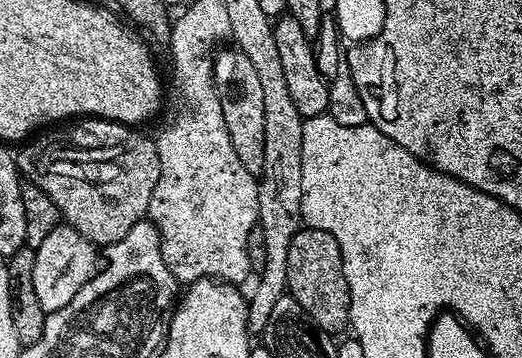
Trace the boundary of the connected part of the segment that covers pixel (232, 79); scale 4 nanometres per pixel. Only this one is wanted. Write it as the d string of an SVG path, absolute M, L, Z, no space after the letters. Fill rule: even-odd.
M238 48L220 49L215 56L215 87L221 100L221 112L225 116L225 124L229 128L229 140L233 140L233 148L237 151L237 156L245 168L253 175L262 175L265 164L265 104L261 93L261 83L257 77L257 71L253 69L253 64L245 52Z

